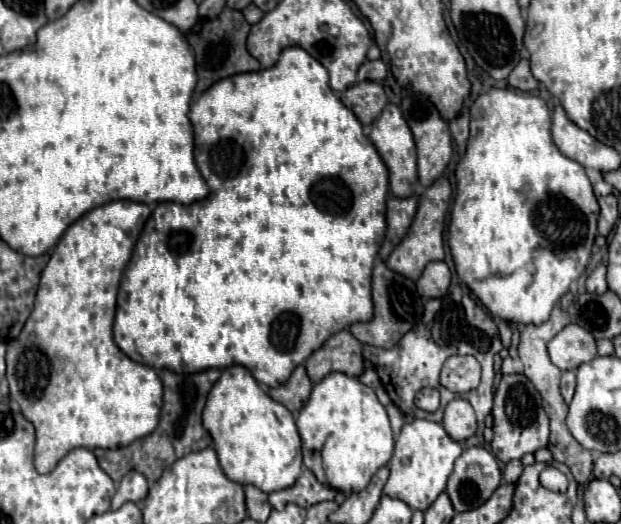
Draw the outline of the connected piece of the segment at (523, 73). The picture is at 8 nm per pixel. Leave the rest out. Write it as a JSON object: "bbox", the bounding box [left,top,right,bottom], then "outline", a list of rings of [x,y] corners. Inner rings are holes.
{"bbox":[508,59,538,91],"outline":[[[526,59],[520,61],[520,65],[510,73],[508,77],[510,87],[514,89],[522,89],[522,91],[532,91],[538,87],[538,81],[534,79],[534,75],[530,73],[530,63]]]}

